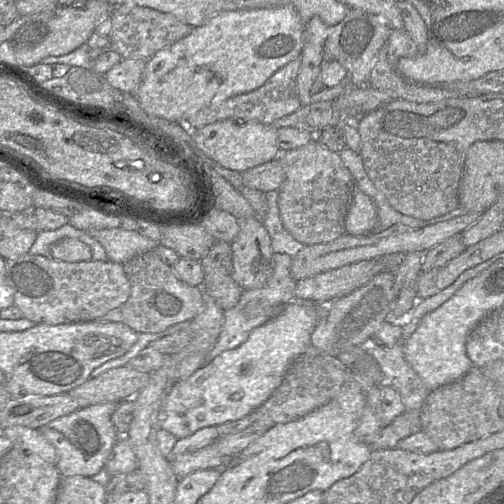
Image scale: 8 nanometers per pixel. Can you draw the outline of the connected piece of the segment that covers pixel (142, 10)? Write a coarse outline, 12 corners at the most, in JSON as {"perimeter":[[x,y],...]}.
{"perimeter":[[112,7],[110,48],[148,60],[193,29],[170,14]]}

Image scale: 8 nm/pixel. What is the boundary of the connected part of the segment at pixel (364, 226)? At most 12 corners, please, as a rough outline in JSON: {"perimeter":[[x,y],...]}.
{"perimeter":[[355,188],[345,218],[346,233],[377,226],[372,199]]}

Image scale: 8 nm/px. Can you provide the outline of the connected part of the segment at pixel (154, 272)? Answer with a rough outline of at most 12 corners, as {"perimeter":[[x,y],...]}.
{"perimeter":[[155,250],[123,264],[127,301],[96,321],[158,334],[202,311],[203,288]]}

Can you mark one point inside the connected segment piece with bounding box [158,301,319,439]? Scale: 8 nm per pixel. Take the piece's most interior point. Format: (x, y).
(234, 383)

